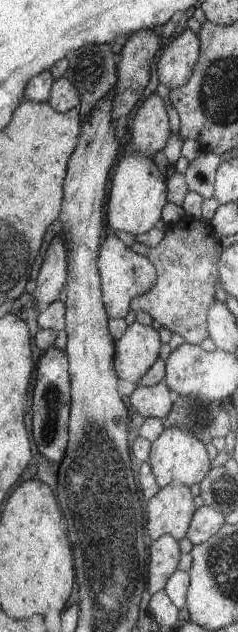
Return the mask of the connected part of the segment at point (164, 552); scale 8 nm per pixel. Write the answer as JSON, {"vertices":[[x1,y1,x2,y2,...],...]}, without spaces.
{"vertices":[[163,535,160,539,151,541,149,547,148,590,155,594,164,590,167,580,177,570,179,564,179,544,171,535]]}

